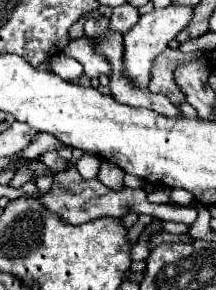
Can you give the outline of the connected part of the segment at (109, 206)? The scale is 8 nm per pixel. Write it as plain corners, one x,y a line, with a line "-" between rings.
75,167
63,173
57,173
51,189
45,195
41,195
41,201
45,203
45,207
49,207
49,211
57,211
67,223
73,223
73,225
83,225
99,217
125,217
127,213
147,213
161,221
193,225
198,216
197,210
193,207
185,207
177,203
161,203
161,205
149,203
147,193
143,189
129,189
129,187
111,189
111,187
105,187
99,179
85,181
79,177

